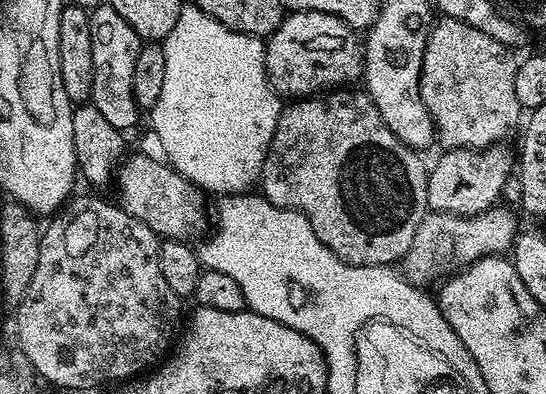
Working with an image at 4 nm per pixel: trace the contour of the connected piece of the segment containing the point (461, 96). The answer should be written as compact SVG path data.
M434 20L425 45L419 92L444 148L491 148L502 144L506 135L520 126L521 108L513 86L520 60L515 55L512 48L493 41L489 33L481 33L473 25L465 25L465 21Z

